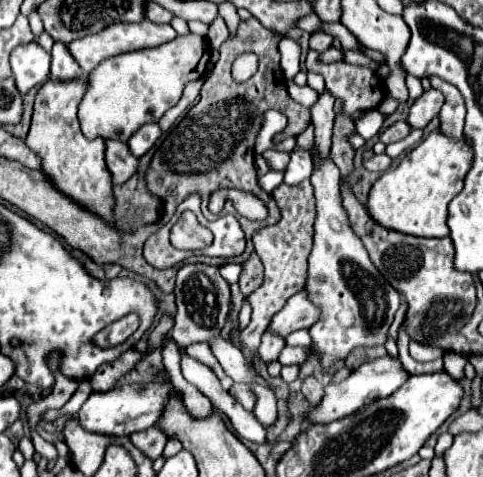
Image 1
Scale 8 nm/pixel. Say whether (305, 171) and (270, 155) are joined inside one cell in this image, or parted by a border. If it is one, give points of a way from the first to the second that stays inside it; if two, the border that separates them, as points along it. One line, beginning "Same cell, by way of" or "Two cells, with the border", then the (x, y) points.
Two cells, with the border (283, 172), (285, 166), (289, 163), (291, 153)

